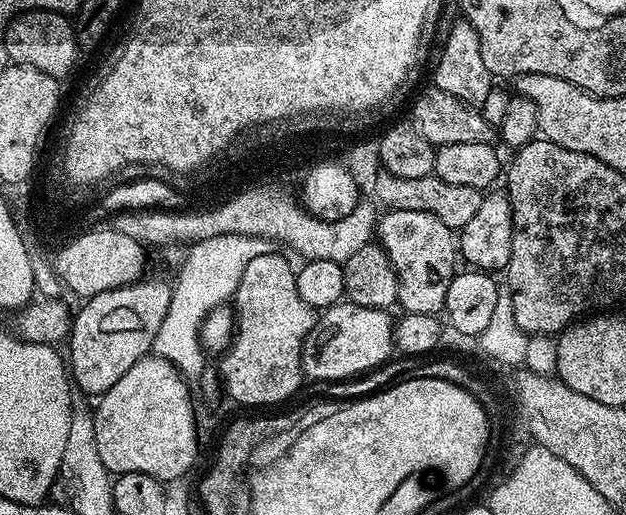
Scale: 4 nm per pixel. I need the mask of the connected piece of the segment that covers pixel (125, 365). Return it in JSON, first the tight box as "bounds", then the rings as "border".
{"bounds":[69,285,155,395],"border":[[[123,285],[120,289],[110,289],[86,298],[83,305],[73,317],[73,324],[69,334],[71,341],[71,357],[69,353],[69,369],[73,374],[73,381],[87,393],[102,395],[133,367],[141,358],[148,356],[154,350],[155,340],[151,337],[151,289],[135,289],[131,285]]]}

